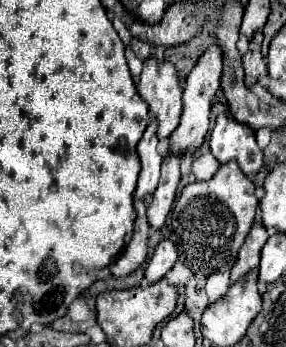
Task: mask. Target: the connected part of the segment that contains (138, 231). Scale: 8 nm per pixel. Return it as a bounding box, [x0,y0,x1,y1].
[110,202,148,278]

